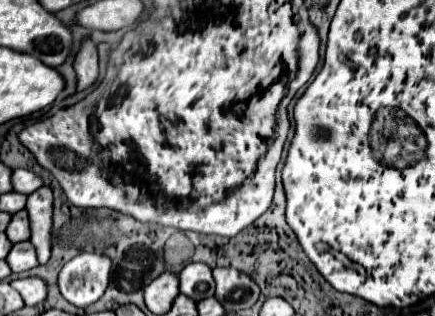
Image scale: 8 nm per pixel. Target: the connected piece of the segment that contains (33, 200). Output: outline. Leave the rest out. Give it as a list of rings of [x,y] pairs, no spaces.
[[[42,186],[28,194],[26,212],[30,218],[30,242],[36,246],[36,256],[40,264],[50,258],[50,226],[52,226],[52,190]]]

